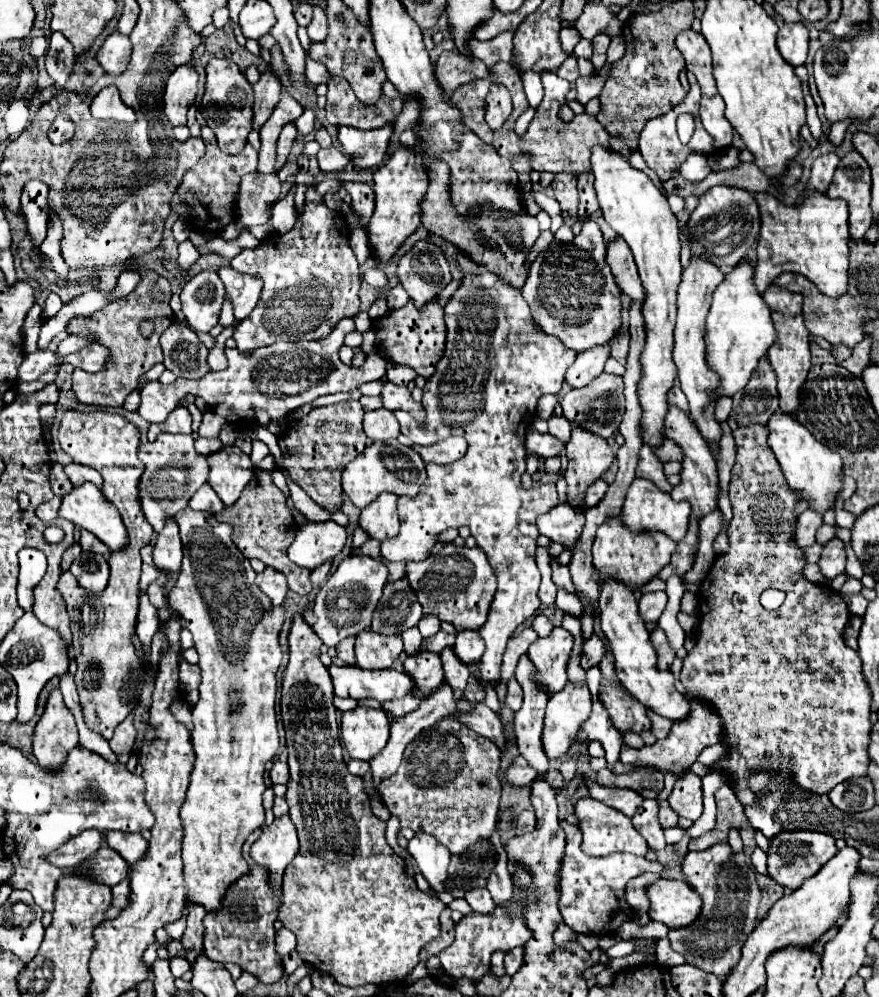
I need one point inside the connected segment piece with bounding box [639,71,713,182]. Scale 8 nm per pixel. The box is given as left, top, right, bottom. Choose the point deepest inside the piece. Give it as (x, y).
(660, 147)

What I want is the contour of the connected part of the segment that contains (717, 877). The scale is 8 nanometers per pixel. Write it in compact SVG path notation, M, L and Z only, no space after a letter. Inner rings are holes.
M721 842L707 850L689 852L683 862L683 874L685 874L685 880L691 884L691 888L697 894L701 894L703 914L699 916L699 922L693 922L693 926L687 926L683 930L669 930L671 946L679 954L683 954L689 964L695 964L711 974L717 974L723 980L729 974L731 966L735 966L735 962L739 962L741 946L747 940L747 936L753 932L753 928L757 926L757 908L761 902L761 892L755 882L755 872L747 866L745 852L733 852L729 842Z

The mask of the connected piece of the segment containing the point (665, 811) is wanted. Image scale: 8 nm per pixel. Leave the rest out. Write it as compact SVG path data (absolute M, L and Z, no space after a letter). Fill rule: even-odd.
M659 802L659 822L661 822L661 828L673 828L677 826L677 820L679 816L667 806L667 802Z

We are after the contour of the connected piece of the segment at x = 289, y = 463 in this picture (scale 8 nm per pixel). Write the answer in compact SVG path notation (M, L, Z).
M345 400L329 406L313 408L309 414L297 418L295 428L285 428L279 434L281 448L281 468L289 472L289 478L301 486L309 498L335 514L343 504L341 470L357 454L365 450L369 438L363 432L363 406L359 400Z

